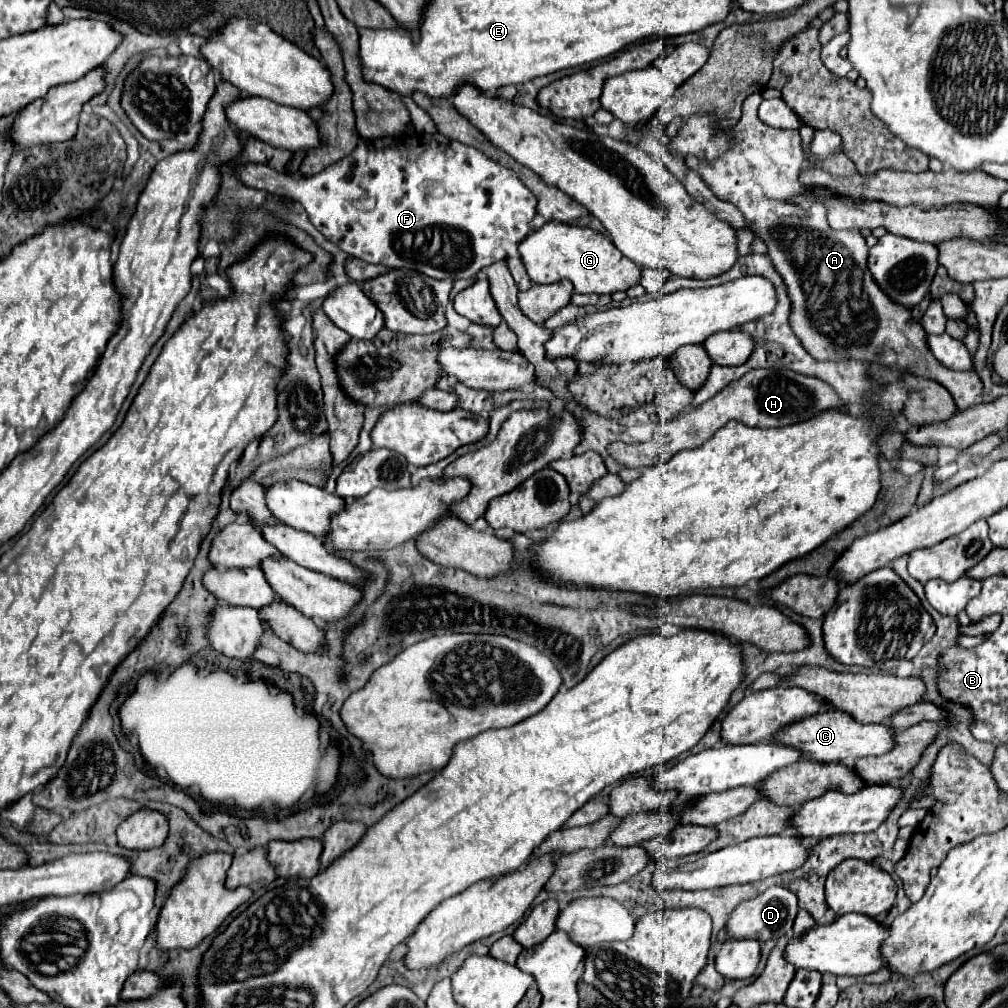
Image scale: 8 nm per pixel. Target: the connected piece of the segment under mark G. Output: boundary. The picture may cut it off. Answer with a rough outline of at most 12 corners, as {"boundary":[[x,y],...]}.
{"boundary":[[548,221],[520,243],[534,283],[634,287],[642,269],[608,237]]}

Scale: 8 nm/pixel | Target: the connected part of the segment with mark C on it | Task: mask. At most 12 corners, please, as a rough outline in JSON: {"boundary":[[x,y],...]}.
{"boundary":[[824,709],[774,743],[800,757],[848,763],[894,747],[886,725],[862,725]]}

